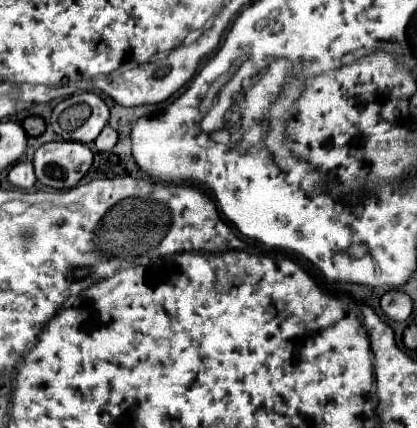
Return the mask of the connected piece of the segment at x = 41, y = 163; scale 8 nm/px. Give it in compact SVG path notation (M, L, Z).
M77 141L45 143L35 151L33 167L37 179L53 189L71 189L89 171L93 153Z

